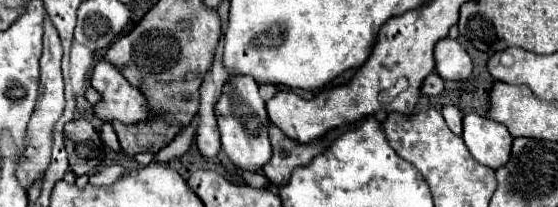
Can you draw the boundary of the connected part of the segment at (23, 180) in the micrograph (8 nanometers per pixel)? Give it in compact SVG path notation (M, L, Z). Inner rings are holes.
M46 18L44 22L44 54L40 58L40 92L38 92L38 104L36 110L28 122L28 150L24 154L24 160L18 168L18 180L24 188L30 188L32 182L42 176L50 164L50 148L52 148L52 130L54 124L60 120L60 114L64 112L64 78L60 70L60 58L62 58L62 44L58 38L56 28Z

